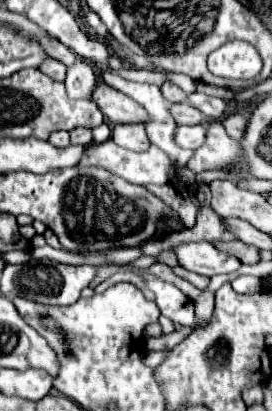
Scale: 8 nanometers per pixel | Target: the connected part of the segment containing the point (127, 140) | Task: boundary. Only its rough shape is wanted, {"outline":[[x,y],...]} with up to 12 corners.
{"outline":[[115,125],[111,137],[131,151],[145,151],[143,125]]}

